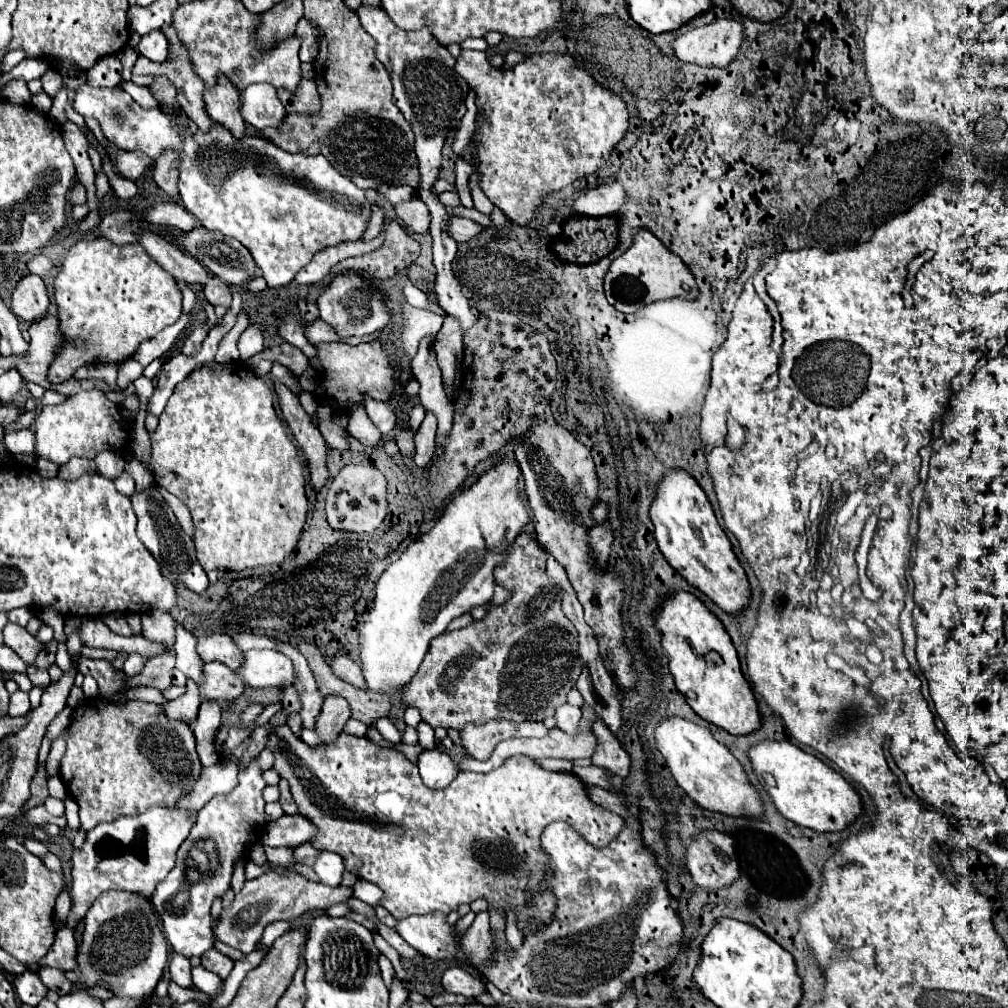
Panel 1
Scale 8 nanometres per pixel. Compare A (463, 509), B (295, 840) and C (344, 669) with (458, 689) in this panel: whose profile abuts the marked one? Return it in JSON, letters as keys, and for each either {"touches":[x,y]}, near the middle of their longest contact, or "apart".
{"A":{"touches":[422,659]},"B":"apart","C":"apart"}

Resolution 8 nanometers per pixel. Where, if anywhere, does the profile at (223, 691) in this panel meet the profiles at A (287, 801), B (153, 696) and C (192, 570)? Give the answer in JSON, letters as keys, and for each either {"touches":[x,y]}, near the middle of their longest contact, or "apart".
{"A":"apart","B":"apart","C":"apart"}

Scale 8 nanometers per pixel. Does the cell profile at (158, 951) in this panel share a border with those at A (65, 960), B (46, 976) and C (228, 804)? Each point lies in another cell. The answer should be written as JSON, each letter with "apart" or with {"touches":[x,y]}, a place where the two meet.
{"A":{"touches":[75,960]},"B":{"touches":[68,978]},"C":{"touches":[160,923]}}

